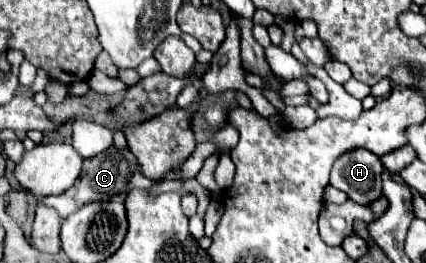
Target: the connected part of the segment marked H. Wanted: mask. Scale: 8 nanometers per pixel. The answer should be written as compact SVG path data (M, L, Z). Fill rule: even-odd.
M354 148L338 156L332 166L330 184L358 204L370 204L382 196L382 162L366 148Z

